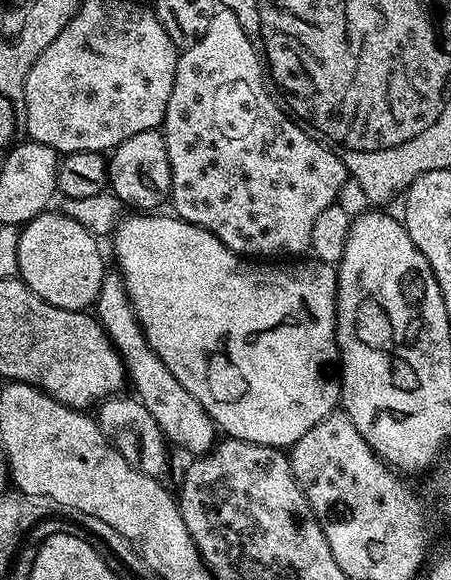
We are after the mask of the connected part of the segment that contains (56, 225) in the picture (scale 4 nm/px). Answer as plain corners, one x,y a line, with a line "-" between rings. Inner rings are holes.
47,209
18,231
17,278
48,305
69,311
86,311
98,302
100,285
108,274
102,264
99,240
84,225
72,221
61,210

